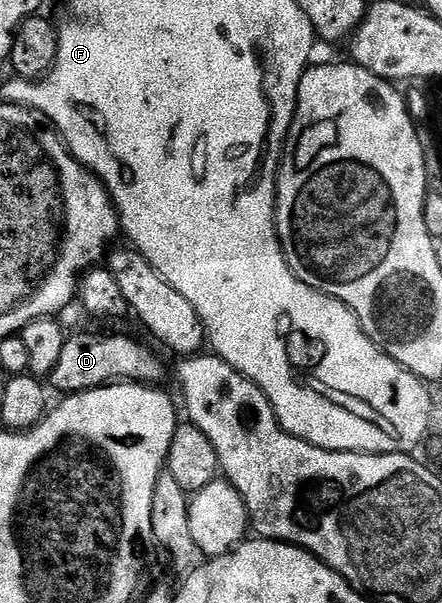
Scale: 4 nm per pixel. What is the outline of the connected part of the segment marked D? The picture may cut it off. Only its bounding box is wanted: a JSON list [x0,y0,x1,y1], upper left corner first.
[50,333,164,395]

